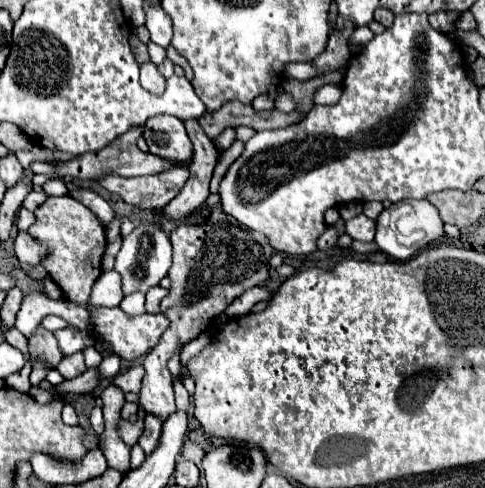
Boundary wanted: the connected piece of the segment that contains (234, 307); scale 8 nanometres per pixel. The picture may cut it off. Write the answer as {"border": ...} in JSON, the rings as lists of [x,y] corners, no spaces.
{"border":[[[249,288],[243,296],[239,296],[233,304],[229,304],[227,306],[227,310],[225,310],[225,314],[229,316],[229,318],[239,318],[239,316],[243,316],[243,314],[249,314],[251,312],[251,308],[257,304],[257,302],[261,302],[261,300],[271,300],[271,294],[265,290],[265,288]]]}

